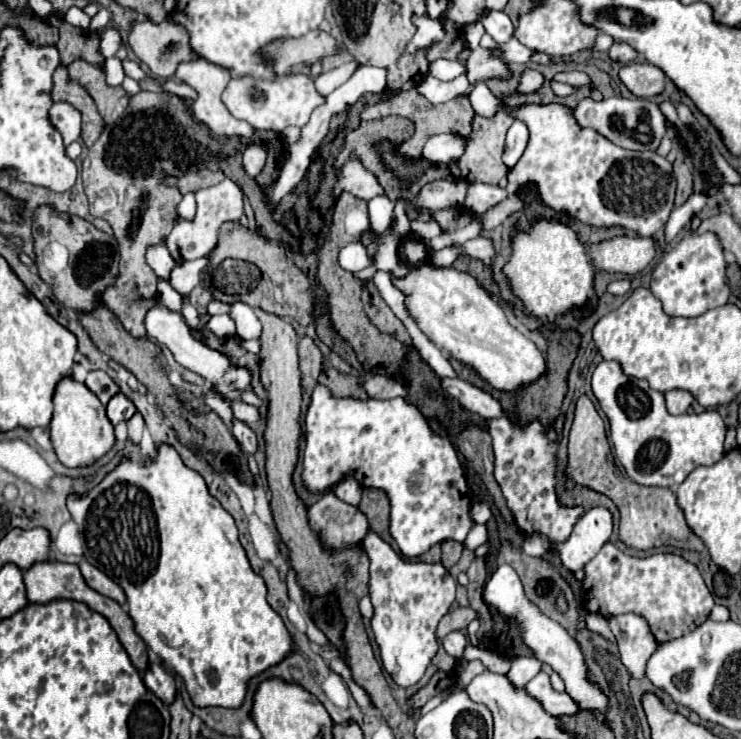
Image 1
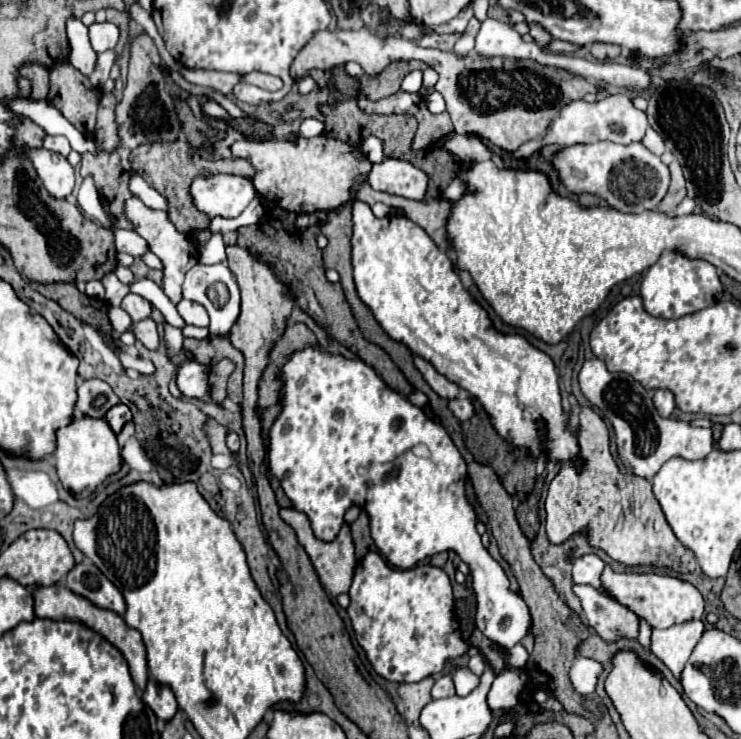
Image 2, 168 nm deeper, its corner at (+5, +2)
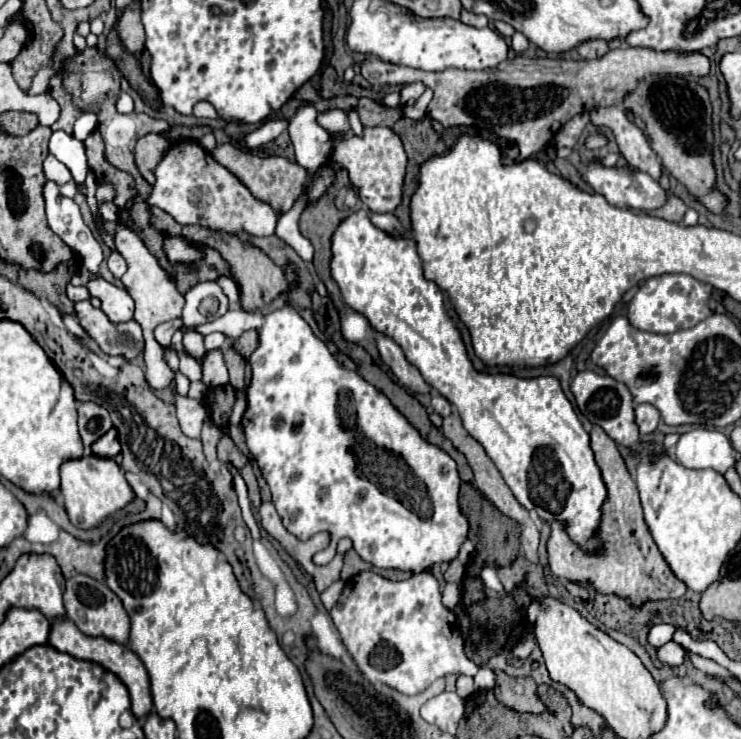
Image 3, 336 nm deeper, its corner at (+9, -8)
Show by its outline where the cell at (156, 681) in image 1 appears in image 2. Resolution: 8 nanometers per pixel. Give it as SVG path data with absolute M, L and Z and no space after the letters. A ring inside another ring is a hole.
M148 681L148 687L146 691L142 693L142 701L156 713L158 719L162 719L164 723L170 721L176 711L178 711L178 703L176 703L176 697L174 693L164 687L164 685L158 685L154 681Z

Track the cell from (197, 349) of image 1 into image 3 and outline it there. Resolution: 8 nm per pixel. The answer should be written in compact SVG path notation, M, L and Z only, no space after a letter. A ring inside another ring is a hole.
M84 267L79 268L71 279L74 286L86 285L90 289L92 297L98 297L102 301L102 311L110 317L114 323L126 323L134 319L134 299L130 299L130 293L126 289L120 289L102 277L94 277Z

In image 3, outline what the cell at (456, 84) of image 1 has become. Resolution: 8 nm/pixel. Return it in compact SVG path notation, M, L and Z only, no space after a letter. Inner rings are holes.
M462 9L462 17L460 17L462 23L466 25L472 25L472 27L478 27L478 25L488 25L488 19L484 15L476 15L476 13L470 13L466 9Z

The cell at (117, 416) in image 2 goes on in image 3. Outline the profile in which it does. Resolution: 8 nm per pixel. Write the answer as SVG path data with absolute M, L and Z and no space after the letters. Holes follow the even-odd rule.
M114 427L102 435L102 439L92 443L92 453L100 457L116 457L120 453L120 443L118 443L118 431Z

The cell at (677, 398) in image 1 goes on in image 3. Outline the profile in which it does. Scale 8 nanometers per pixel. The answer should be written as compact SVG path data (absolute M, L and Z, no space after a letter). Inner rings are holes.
M636 405L636 423L642 435L654 433L660 421L660 411L654 405Z

